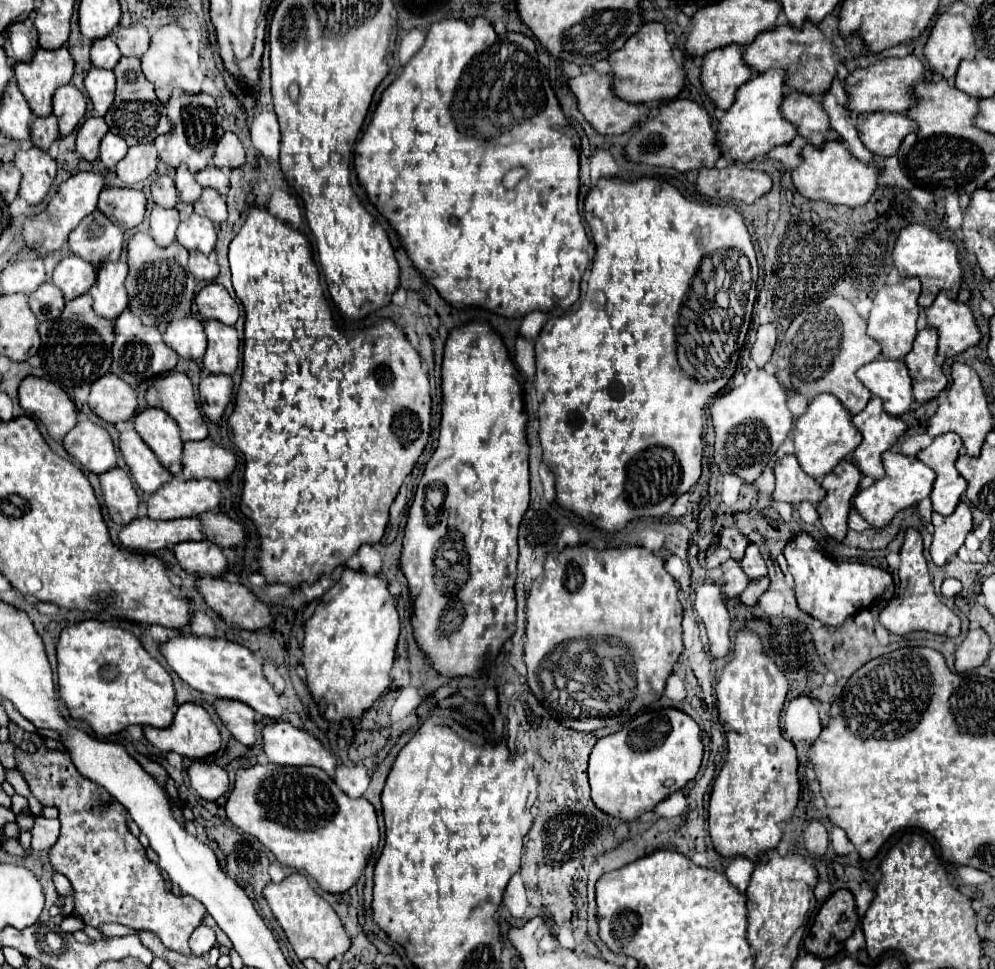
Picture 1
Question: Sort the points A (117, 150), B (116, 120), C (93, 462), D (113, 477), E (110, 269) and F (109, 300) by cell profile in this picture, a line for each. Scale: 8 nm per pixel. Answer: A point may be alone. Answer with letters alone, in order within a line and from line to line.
A
B
C
D
E F

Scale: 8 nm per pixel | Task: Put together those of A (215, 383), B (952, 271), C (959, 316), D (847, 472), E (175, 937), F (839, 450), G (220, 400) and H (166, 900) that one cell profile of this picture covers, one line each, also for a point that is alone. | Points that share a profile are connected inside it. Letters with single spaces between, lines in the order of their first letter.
A G
B
C
D
E H
F

